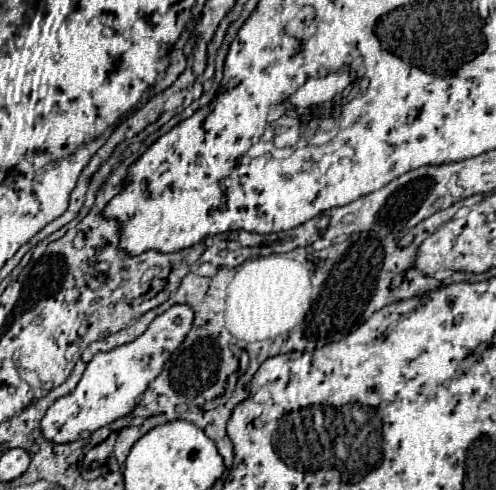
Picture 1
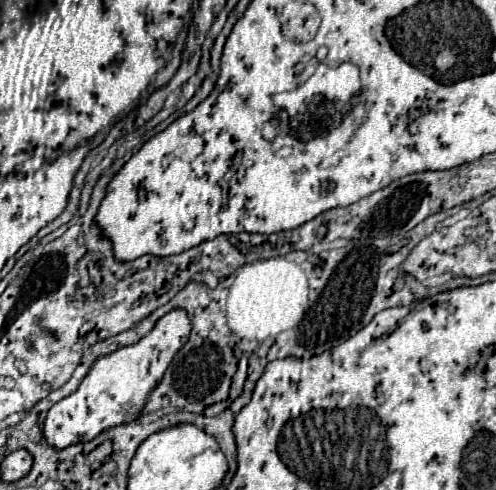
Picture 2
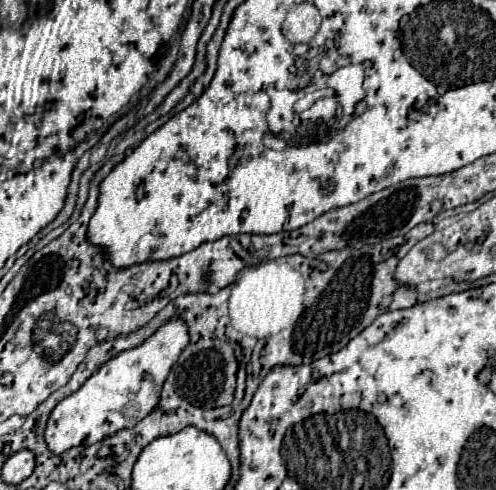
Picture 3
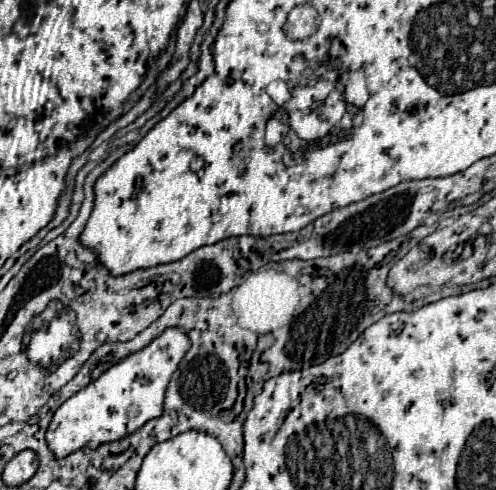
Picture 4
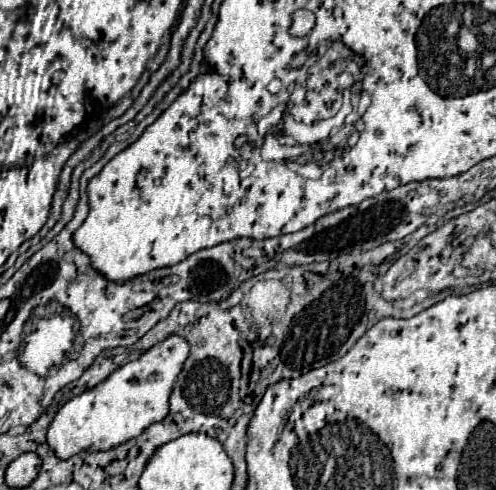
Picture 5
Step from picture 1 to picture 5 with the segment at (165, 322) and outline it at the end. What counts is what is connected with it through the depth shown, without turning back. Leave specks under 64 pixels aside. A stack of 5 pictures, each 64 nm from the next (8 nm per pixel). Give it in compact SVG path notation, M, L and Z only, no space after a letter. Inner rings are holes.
M178 334L154 344L138 360L116 368L106 380L94 388L68 400L54 416L48 428L48 446L58 458L66 460L82 450L110 450L130 438L136 438L144 428L164 420L168 414L168 396L176 376L188 358L190 344Z

